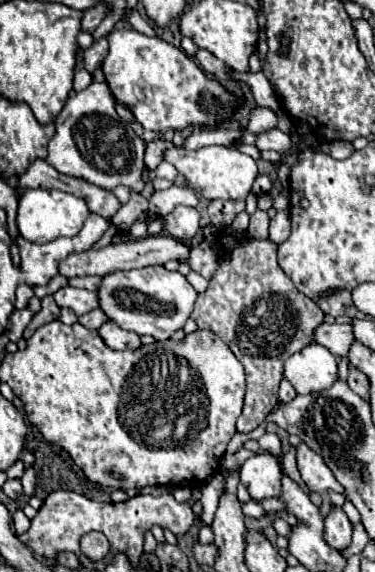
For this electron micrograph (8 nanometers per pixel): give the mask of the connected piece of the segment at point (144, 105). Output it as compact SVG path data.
M115 29L109 33L109 53L103 61L103 69L113 97L151 131L185 129L191 123L195 127L217 125L237 107L237 99L217 81L207 79L183 49L159 37L141 35L135 29Z

